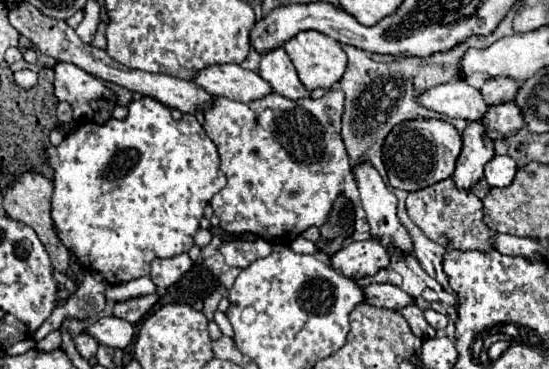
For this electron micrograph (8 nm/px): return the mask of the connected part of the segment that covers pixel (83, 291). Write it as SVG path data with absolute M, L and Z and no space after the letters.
M87 272L83 282L79 284L77 292L69 296L69 300L63 306L55 306L53 314L43 322L43 326L33 334L33 340L43 340L49 332L59 330L61 324L69 318L77 320L87 320L95 318L103 312L105 308L105 278L99 272Z

